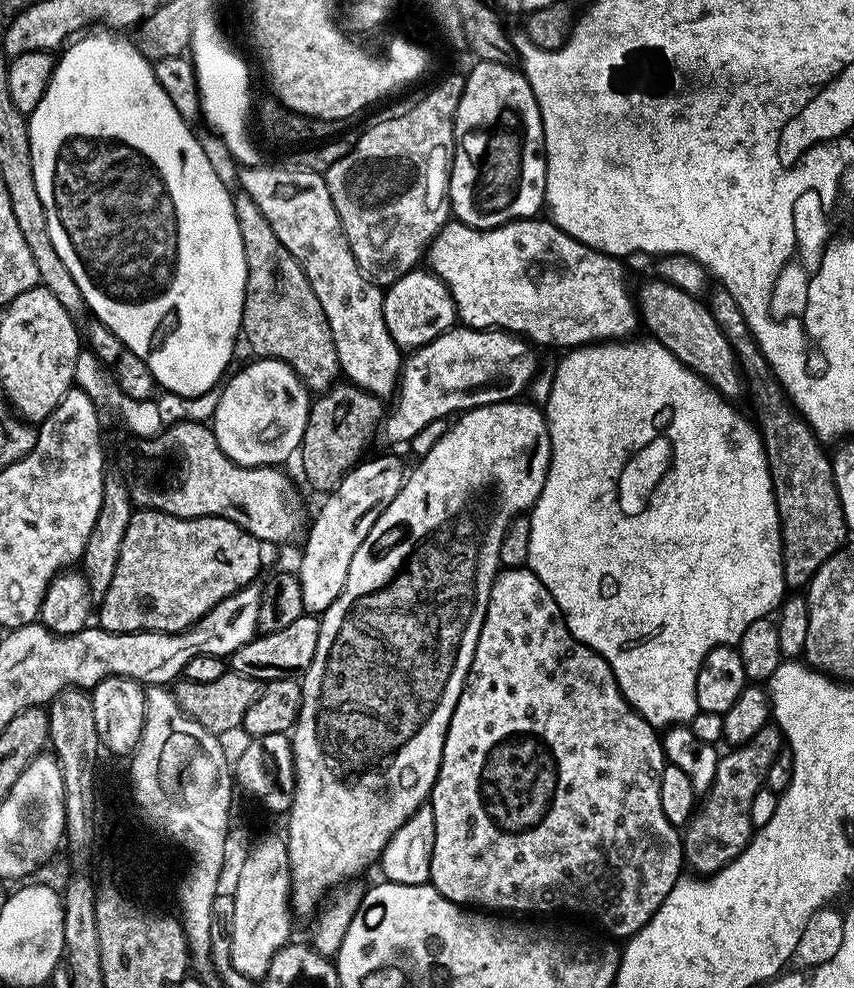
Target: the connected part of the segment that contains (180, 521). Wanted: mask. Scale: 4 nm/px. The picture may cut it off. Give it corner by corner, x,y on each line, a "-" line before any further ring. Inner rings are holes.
151,510
133,511
130,518
130,526
126,526
126,538
122,538
122,550
118,554
118,566
114,570
114,582
110,582
110,590
106,594
103,604
99,605
99,627
108,632
184,632
191,628
207,614
222,598
233,596
239,588
253,583
260,572
260,548
261,541
254,539
246,530
242,530
234,522
230,522
221,516
195,516
187,520
181,516
171,516
165,512
153,512

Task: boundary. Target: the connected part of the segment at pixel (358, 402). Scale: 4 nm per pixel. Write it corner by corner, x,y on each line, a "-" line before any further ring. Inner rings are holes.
340,382
321,392
311,401
308,409
308,425
302,434
298,449
304,476
312,488
327,494
342,482
351,468
360,463
368,443
377,439
378,429
386,415
386,404
381,397
356,387
351,382

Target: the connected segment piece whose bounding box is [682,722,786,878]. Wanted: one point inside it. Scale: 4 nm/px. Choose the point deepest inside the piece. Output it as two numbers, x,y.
720,828

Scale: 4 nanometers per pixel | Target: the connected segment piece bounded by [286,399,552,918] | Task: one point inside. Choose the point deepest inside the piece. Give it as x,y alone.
394,649

